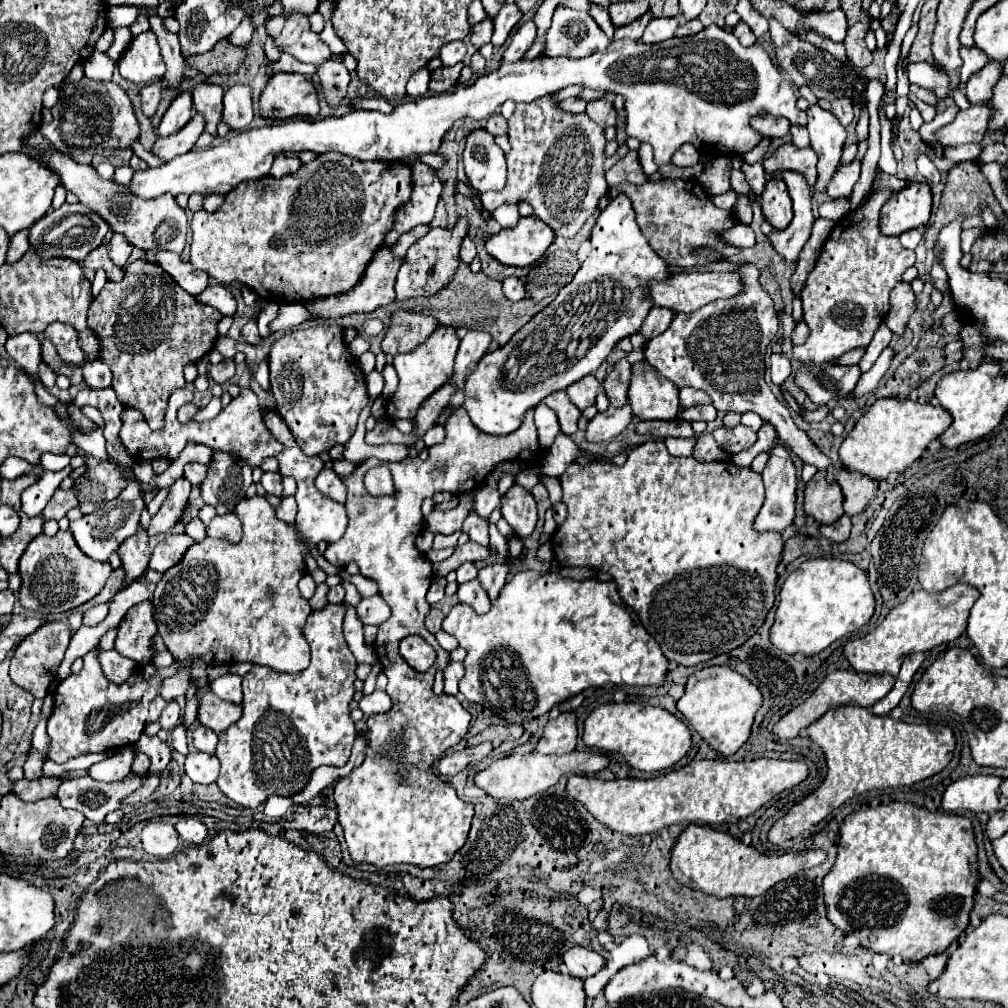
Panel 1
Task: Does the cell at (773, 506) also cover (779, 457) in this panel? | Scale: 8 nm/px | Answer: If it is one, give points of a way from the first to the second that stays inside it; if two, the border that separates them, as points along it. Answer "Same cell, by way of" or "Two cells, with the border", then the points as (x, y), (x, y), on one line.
Same cell, by way of (778, 482)

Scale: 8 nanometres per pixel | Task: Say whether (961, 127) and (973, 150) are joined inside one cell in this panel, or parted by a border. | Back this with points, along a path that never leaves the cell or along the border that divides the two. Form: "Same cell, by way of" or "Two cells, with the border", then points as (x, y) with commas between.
Two cells, with the border (940, 151), (957, 148), (964, 144), (980, 143)

